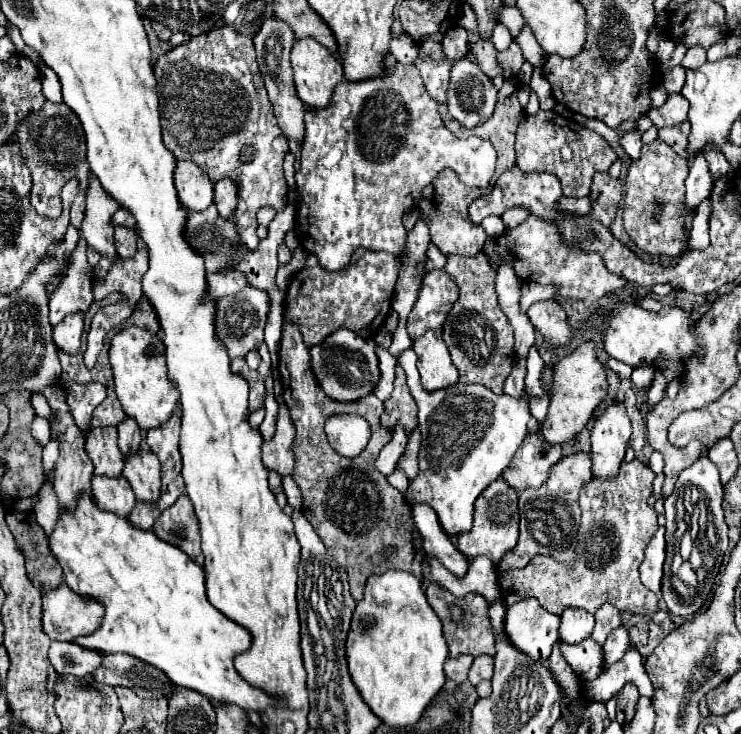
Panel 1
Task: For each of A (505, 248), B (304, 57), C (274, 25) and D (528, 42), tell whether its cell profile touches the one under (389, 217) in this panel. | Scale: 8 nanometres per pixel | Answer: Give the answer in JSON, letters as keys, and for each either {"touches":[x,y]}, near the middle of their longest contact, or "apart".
{"A":"apart","B":{"touches":[330,97]},"C":{"touches":[303,127]},"D":"apart"}

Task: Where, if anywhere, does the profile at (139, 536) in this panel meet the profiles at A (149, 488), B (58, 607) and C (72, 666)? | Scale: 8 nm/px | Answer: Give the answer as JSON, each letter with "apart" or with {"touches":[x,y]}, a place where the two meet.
{"A":"apart","B":{"touches":[87,599]},"C":{"touches":[87,648]}}

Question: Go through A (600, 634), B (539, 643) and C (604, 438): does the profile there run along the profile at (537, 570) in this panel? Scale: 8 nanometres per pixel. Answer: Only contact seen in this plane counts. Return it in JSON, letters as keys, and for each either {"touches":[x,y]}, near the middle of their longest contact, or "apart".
{"A":{"touches":[610,604]},"B":{"touches":[541,605]},"C":{"touches":[610,477]}}

